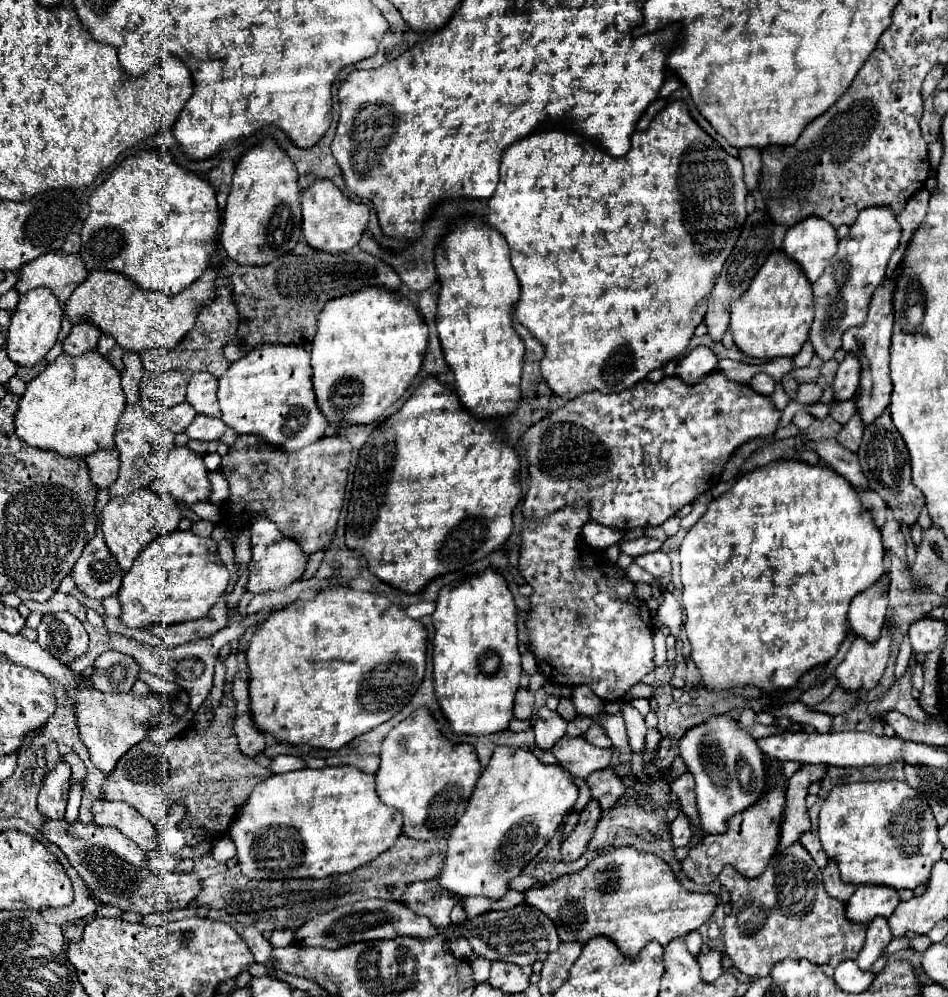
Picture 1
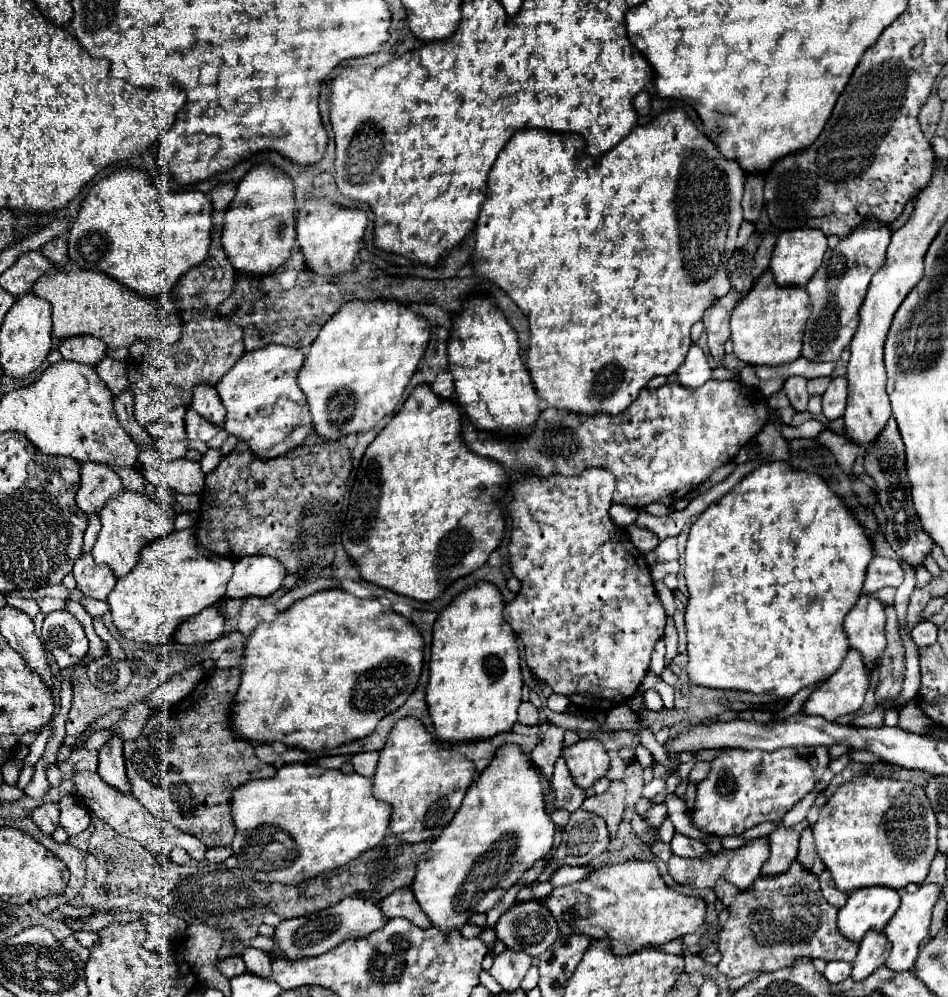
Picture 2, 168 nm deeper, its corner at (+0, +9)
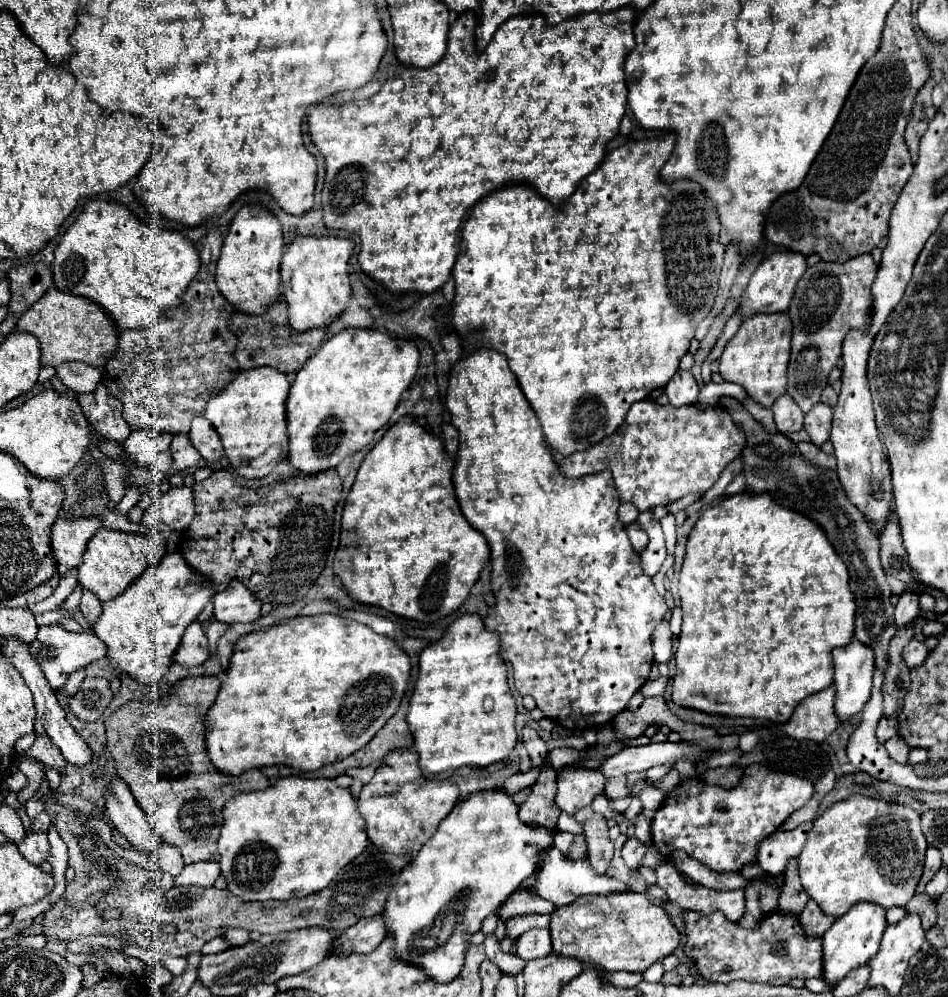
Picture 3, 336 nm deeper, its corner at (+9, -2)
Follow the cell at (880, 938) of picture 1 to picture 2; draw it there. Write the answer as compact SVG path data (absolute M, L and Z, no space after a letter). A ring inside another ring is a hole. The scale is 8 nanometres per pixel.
M868 931L864 939L860 941L858 955L854 959L854 971L852 979L862 981L866 979L872 971L882 967L888 959L888 937L882 931Z

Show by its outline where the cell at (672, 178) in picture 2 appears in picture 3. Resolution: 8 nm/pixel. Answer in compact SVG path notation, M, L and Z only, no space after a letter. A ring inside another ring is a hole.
M665 134L663 138L657 138L657 140L627 142L619 146L617 150L609 152L605 160L599 164L599 168L589 176L593 180L585 178L585 182L563 204L561 210L551 206L531 186L517 184L517 186L495 190L471 210L461 230L461 236L463 236L461 248L453 266L453 280L455 280L455 300L451 308L453 328L457 334L463 336L461 344L465 352L473 352L477 348L495 348L507 356L509 366L513 374L517 376L525 398L529 400L531 408L535 410L541 422L547 444L561 456L587 450L595 446L599 440L611 436L625 422L625 416L631 404L647 398L651 390L663 388L679 370L681 358L689 352L689 344L695 336L697 324L711 312L717 286L719 286L723 254L725 254L725 248L719 242L719 218L715 214L713 202L701 192L697 182L679 180L673 184L665 184L659 178L659 170L669 160L673 148L675 148L675 134Z

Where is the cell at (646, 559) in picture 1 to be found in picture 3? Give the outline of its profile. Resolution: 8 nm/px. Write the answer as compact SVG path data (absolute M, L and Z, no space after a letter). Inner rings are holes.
M631 522L627 526L627 532L629 532L629 538L631 538L631 544L635 546L637 552L643 552L645 546L647 546L647 534L645 530L639 526L639 522Z

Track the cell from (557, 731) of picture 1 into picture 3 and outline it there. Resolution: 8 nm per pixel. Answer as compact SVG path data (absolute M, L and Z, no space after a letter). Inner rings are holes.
M543 768L537 784L531 788L531 794L519 804L519 818L525 824L537 824L557 832L557 818L561 810L555 804L555 776L553 768Z

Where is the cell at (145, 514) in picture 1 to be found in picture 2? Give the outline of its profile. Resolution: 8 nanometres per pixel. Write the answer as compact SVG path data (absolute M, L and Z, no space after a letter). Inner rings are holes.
M122 491L120 495L116 495L116 499L110 499L110 503L108 503L108 507L104 507L104 511L100 511L102 529L100 529L96 545L92 549L92 557L96 563L110 565L110 569L114 571L116 577L124 577L136 565L136 561L138 561L136 555L152 539L160 539L174 531L174 519L176 519L174 509L152 501L144 493Z

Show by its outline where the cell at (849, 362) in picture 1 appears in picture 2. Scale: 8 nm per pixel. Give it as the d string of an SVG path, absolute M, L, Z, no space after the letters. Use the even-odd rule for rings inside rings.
M842 375L842 377L832 379L826 393L822 395L822 413L828 419L838 419L840 415L844 415L846 387L848 387L848 379L846 379L846 375Z

